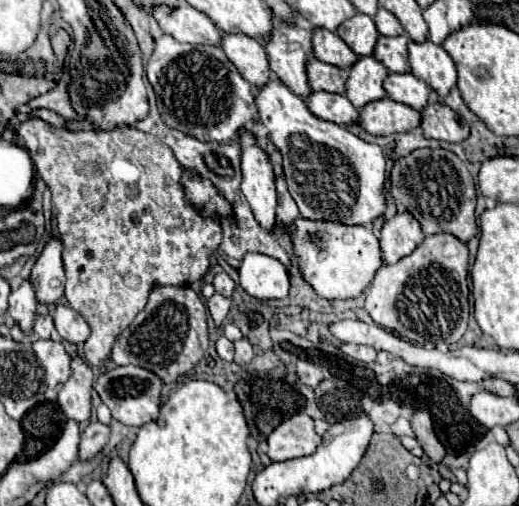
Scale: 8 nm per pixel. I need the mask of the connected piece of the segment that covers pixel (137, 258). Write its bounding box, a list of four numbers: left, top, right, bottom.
[16,118,222,366]

